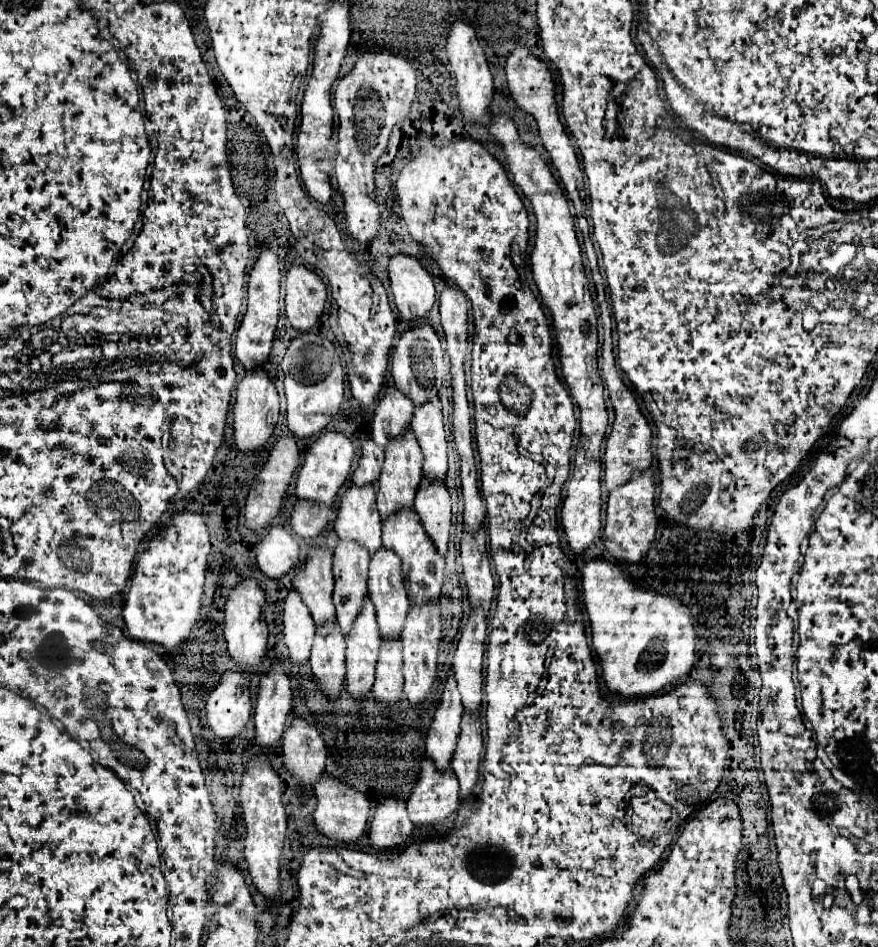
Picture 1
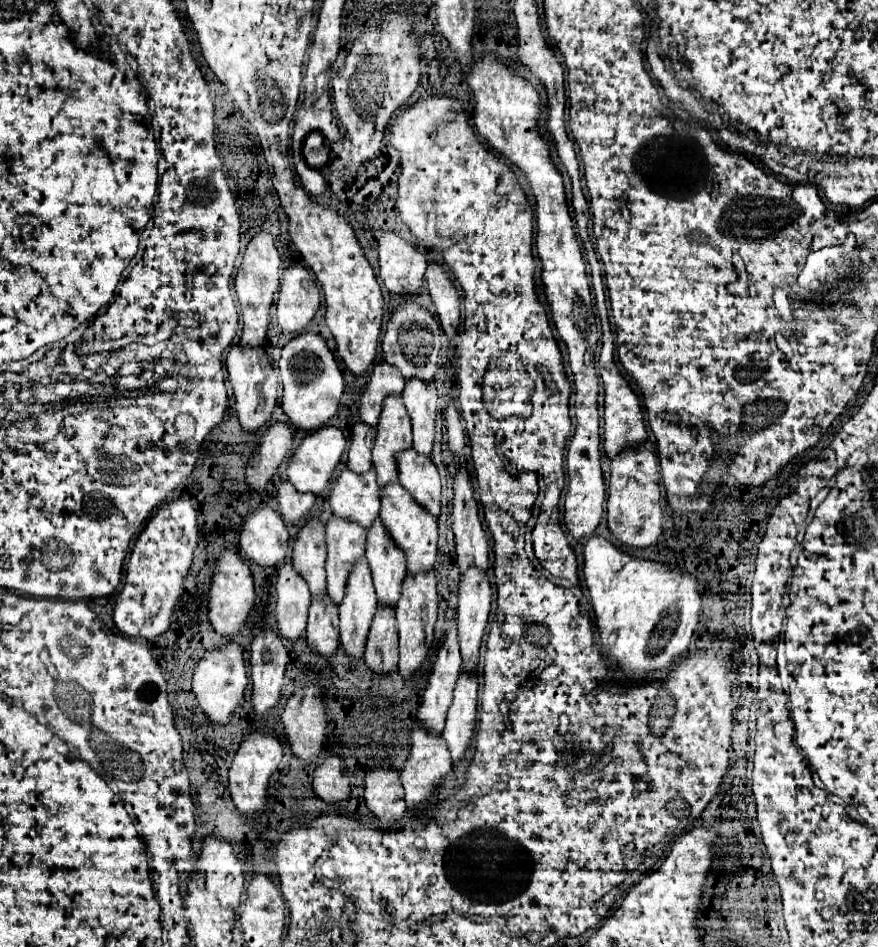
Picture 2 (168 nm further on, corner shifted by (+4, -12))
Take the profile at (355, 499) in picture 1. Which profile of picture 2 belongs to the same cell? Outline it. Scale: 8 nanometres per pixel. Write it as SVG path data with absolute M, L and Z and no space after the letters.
M345 466L329 492L329 504L333 514L357 520L361 526L369 528L379 516L381 506L373 468L367 474L355 474Z

